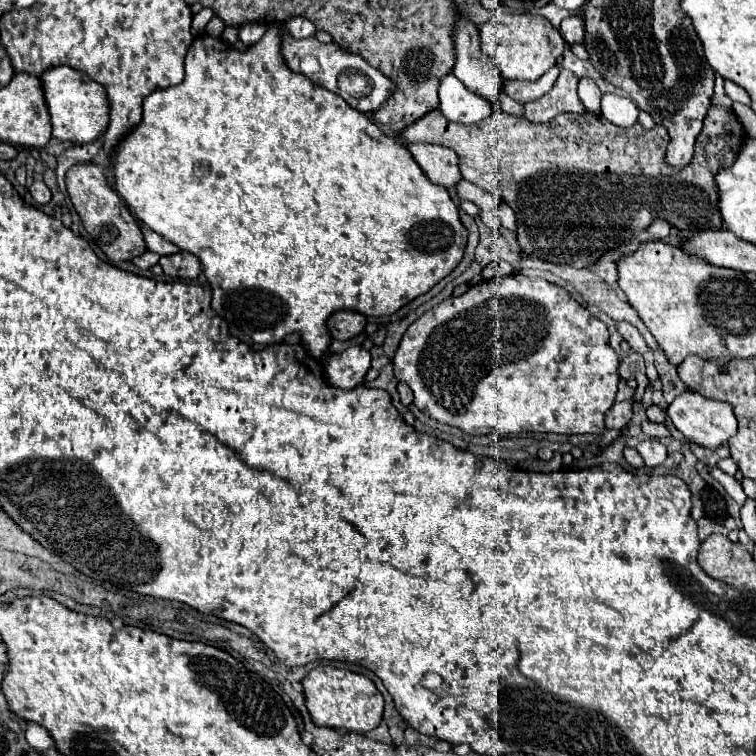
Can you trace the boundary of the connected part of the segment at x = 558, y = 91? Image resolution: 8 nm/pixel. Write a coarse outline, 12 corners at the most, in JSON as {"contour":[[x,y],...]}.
{"contour":[[561,70],[545,96],[525,104],[529,122],[561,112],[587,112],[577,96],[577,76]]}

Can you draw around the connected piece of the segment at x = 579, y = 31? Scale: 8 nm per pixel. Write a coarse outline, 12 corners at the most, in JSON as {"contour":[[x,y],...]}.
{"contour":[[579,16],[563,20],[561,34],[569,44],[583,42],[585,24]]}

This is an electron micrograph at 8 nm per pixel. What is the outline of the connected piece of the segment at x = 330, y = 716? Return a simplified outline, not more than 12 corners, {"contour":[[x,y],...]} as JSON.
{"contour":[[317,666],[303,678],[315,726],[365,734],[383,696],[363,674]]}

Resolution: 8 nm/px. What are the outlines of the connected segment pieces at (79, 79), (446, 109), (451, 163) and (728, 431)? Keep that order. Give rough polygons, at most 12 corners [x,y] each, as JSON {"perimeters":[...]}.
{"perimeters":[[[69,66],[41,74],[53,136],[93,142],[109,104]],[[449,72],[439,86],[447,120],[475,124],[491,104]],[[435,144],[407,148],[433,184],[455,190],[459,156]],[[695,392],[667,408],[693,444],[715,450],[737,432],[733,408]]]}

